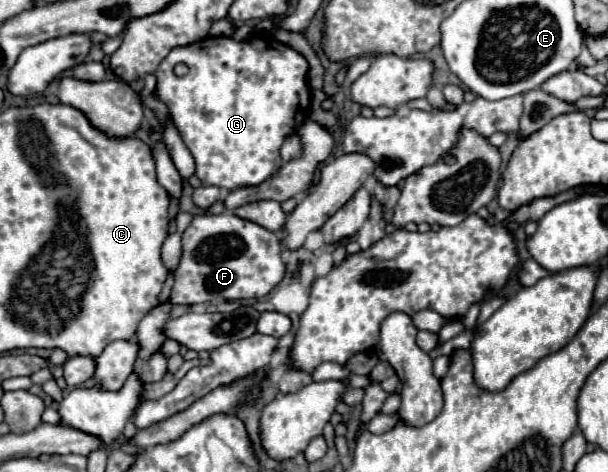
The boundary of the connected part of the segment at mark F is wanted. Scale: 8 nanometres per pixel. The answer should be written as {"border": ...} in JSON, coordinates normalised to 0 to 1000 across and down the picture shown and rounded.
{"border":[[[354,453],[354,458],[321,458],[308,487],[301,492],[301,530],[294,564],[288,568],[288,602],[281,614],[281,644],[357,644],[367,636],[413,636],[439,627],[469,585],[469,559],[462,551],[462,517],[452,492],[400,466],[387,453]]]}

